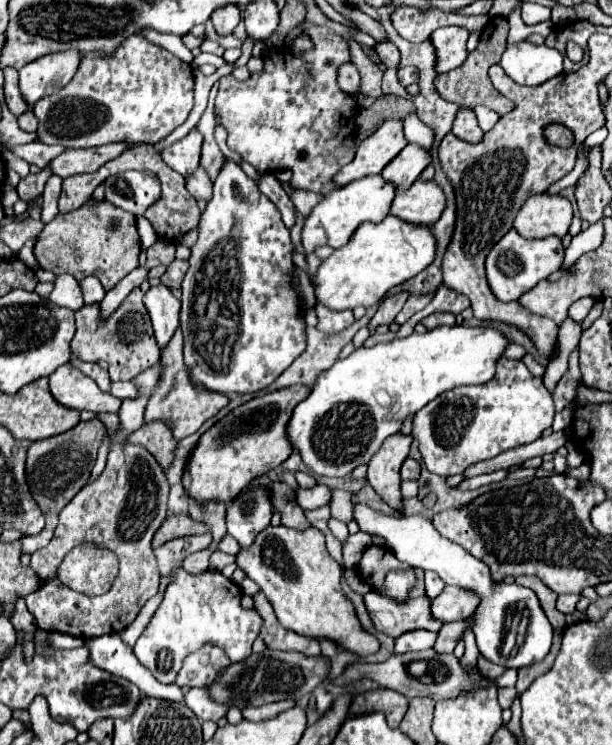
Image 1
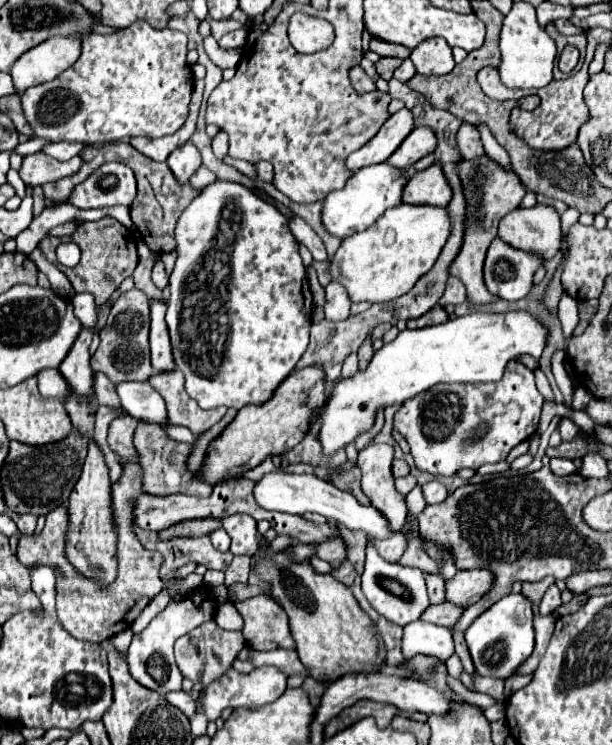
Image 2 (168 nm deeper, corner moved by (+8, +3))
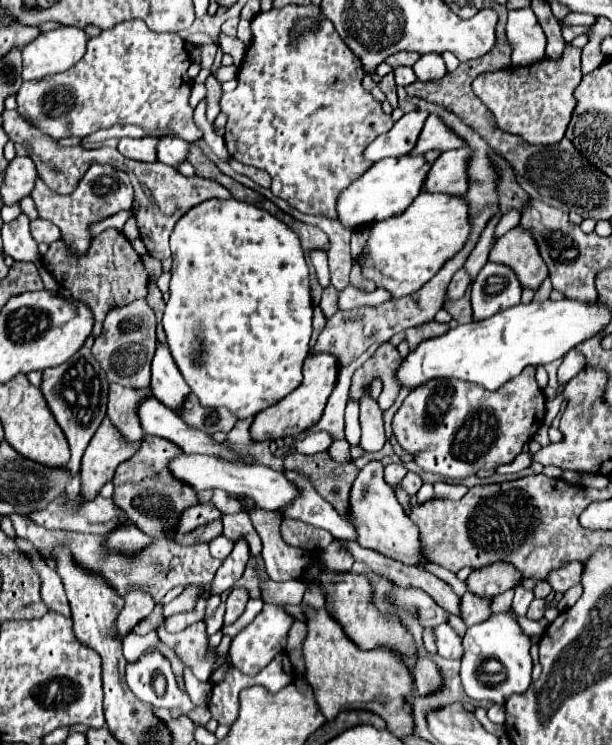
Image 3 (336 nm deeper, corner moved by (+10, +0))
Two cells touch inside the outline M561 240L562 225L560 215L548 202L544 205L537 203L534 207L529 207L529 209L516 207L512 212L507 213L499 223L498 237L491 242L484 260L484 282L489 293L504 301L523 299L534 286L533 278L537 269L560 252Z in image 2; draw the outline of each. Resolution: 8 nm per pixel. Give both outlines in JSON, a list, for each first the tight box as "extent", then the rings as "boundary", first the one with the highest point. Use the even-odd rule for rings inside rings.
[{"extent":[498,202,562,262],"boundary":[[[548,202],[544,205],[537,203],[529,209],[516,207],[502,217],[498,226],[498,236],[508,245],[536,253],[543,258],[544,262],[547,262],[560,252],[562,240],[560,215]]]},{"extent":[484,236,544,301],"boundary":[[[498,236],[493,239],[486,253],[484,282],[489,293],[500,298],[500,300],[517,301],[523,299],[531,292],[534,286],[533,278],[535,272],[543,265],[544,260],[540,255],[508,245]]]}]

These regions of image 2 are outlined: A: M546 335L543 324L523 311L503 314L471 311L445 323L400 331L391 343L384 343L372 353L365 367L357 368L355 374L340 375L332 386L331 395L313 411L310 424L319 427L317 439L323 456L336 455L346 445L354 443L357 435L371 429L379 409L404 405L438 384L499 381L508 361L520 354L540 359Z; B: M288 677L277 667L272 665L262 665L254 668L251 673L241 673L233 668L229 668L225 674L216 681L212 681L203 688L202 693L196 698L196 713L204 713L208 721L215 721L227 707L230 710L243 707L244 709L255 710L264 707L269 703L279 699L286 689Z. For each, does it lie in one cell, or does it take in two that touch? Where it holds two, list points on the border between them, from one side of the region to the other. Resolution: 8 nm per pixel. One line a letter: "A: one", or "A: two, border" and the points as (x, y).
A: one
B: one

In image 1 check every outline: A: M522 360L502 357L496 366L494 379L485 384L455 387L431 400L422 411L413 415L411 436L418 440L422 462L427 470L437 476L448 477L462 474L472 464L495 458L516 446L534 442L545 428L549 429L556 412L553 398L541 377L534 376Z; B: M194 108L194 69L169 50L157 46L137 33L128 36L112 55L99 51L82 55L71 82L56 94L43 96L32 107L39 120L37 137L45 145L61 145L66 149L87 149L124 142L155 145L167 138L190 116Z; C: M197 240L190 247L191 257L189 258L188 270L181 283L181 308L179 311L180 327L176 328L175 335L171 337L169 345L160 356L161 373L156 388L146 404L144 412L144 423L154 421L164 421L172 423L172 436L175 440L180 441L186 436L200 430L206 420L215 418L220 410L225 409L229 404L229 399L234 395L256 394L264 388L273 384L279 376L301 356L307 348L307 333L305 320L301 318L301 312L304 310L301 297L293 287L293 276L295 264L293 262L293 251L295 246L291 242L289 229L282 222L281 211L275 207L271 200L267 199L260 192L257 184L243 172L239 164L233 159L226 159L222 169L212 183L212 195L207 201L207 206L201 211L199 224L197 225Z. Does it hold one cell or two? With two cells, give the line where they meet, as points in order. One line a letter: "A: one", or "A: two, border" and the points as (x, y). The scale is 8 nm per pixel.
A: one
B: one
C: two, border (180, 327), (183, 363), (193, 385), (199, 391), (213, 391), (229, 397)

